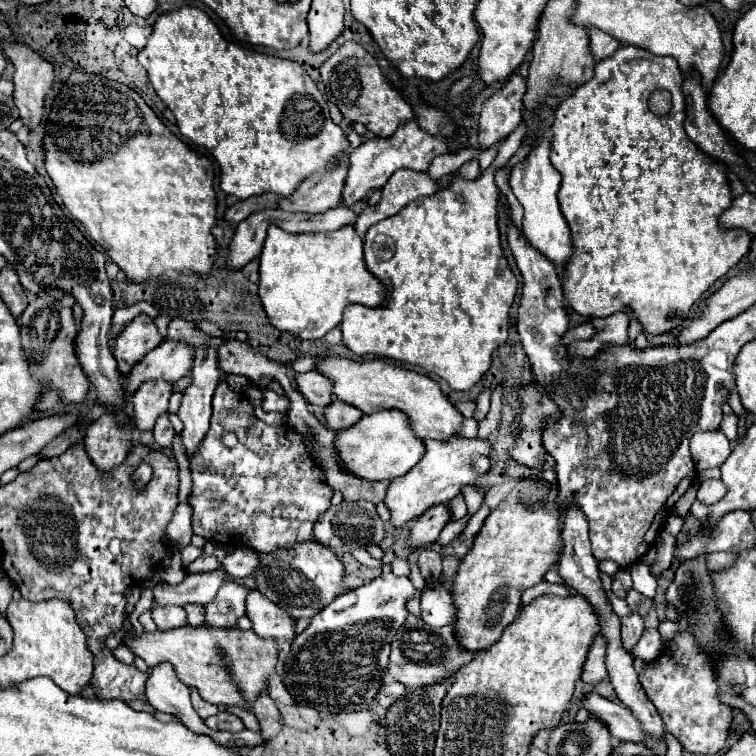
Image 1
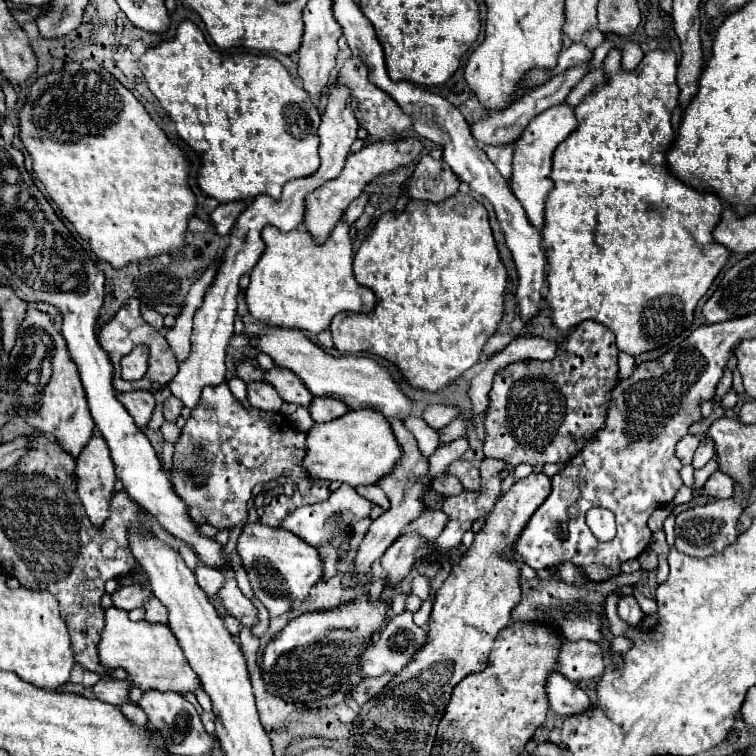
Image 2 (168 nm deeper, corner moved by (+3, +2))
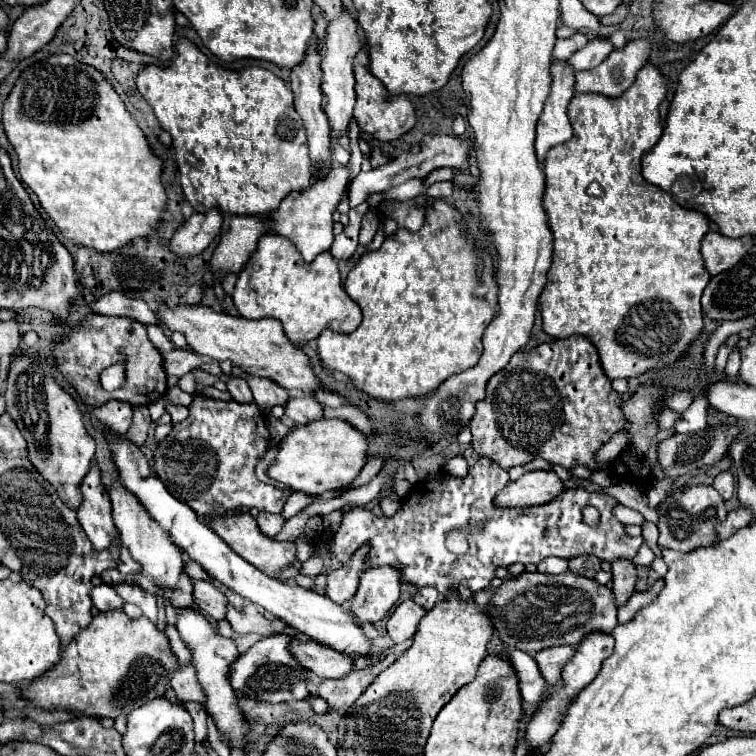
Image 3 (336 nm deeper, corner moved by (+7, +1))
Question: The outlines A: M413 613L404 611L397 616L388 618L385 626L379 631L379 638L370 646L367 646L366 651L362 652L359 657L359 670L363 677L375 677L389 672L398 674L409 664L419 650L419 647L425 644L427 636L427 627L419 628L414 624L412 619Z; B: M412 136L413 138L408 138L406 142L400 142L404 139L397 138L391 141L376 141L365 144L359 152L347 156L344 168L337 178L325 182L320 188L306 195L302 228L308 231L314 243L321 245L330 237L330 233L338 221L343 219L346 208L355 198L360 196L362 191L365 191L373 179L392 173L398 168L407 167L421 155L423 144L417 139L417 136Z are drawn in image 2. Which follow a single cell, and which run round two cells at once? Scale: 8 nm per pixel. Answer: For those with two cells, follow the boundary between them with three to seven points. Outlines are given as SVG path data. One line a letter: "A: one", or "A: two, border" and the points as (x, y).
A: one
B: one

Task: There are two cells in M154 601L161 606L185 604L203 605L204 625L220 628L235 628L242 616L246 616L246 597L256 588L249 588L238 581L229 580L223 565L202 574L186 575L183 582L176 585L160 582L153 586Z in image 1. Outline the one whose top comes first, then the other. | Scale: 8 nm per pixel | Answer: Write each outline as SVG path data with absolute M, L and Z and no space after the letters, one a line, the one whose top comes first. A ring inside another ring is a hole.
M223 565L202 574L186 575L183 582L176 585L160 582L153 586L154 601L161 606L185 604L205 605L213 602L222 585L229 581Z
M229 580L219 588L215 600L203 605L204 625L235 628L242 616L246 616L246 597L256 588L249 588L238 581Z

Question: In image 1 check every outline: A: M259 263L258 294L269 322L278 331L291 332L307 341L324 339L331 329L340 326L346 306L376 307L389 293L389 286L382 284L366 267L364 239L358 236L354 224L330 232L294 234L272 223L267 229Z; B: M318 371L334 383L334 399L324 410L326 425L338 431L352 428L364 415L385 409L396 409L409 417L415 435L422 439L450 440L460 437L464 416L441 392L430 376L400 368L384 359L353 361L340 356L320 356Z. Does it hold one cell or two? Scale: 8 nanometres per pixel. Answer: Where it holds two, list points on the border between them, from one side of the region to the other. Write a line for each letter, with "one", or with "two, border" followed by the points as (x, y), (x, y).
A: one
B: two, border (335, 398), (358, 407), (364, 414)

